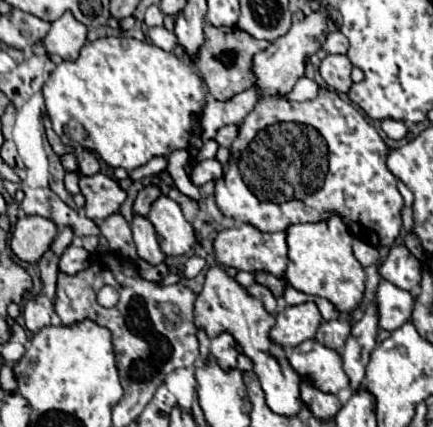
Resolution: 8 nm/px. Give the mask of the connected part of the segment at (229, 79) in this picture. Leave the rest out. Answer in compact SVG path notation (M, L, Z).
M205 25L205 45L199 49L199 57L195 61L197 73L203 77L209 93L219 99L227 101L233 95L249 89L255 85L255 73L251 69L253 65L253 55L267 49L267 41L255 39L249 33L241 31L239 27L213 27Z

